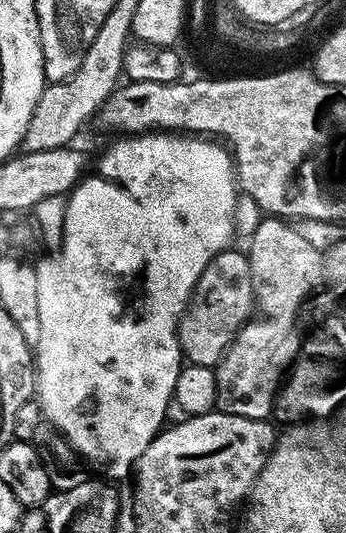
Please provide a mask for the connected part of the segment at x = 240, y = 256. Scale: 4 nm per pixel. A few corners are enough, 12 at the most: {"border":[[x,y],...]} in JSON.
{"border":[[228,247],[195,285],[186,360],[218,366],[253,316],[247,253]]}

